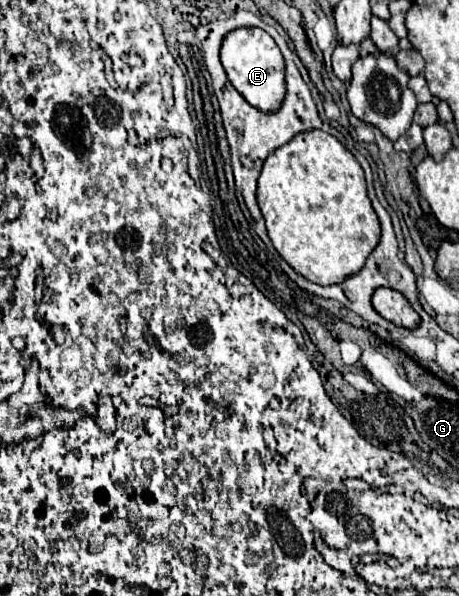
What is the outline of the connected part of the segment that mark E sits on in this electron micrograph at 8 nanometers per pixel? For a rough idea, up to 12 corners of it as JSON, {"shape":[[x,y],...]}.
{"shape":[[231,31],[221,63],[261,113],[285,101],[285,61],[269,33]]}

